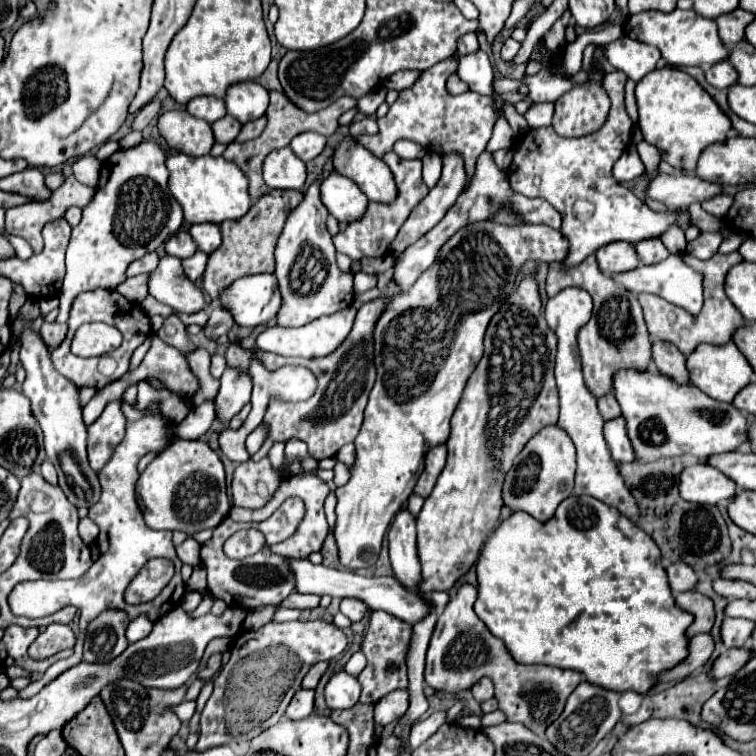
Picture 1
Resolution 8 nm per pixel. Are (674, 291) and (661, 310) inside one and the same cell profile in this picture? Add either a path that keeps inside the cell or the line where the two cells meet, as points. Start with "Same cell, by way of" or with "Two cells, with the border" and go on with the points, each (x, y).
Two cells, with the border (639, 295), (643, 293), (650, 293), (665, 298), (671, 305), (677, 306), (679, 309), (686, 310), (687, 313), (691, 314), (691, 316)

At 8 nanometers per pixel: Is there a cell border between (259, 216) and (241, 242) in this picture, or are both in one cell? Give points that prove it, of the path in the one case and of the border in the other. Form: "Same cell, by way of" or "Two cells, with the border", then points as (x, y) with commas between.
Same cell, by way of (253, 230)

